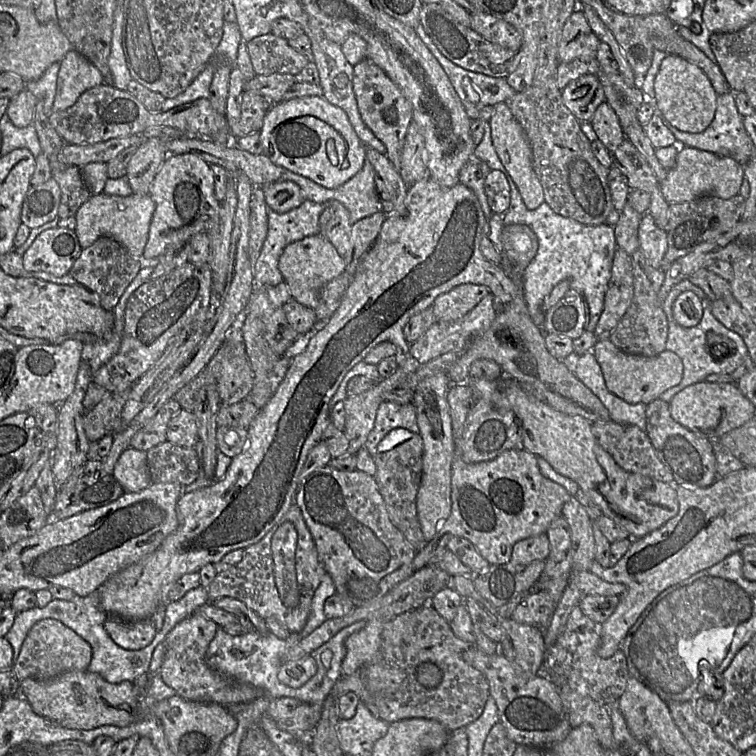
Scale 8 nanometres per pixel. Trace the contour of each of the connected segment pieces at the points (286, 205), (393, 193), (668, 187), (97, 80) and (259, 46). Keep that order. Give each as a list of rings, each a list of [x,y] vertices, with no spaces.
[[[280,181],[259,186],[264,193],[269,209],[276,213],[286,213],[299,207],[306,199],[300,187],[292,181]]]
[[[363,144],[366,147],[366,160],[373,166],[374,181],[384,213],[386,216],[388,213],[405,214],[409,186],[384,154]]]
[[[685,147],[679,150],[676,164],[674,168],[668,169],[666,178],[660,182],[660,188],[670,204],[691,201],[704,195],[730,199],[739,195],[744,172],[744,165],[730,156]]]
[[[74,48],[59,64],[56,96],[48,116],[72,106],[83,92],[104,83],[97,67]]]
[[[273,32],[256,36],[246,43],[256,75],[298,74],[310,60],[296,51],[289,41]]]

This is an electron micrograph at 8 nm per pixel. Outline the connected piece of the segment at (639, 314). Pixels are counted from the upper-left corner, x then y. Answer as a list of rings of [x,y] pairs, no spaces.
[[[638,249],[631,256],[634,295],[632,303],[617,326],[610,332],[609,339],[623,352],[641,356],[656,356],[666,350],[668,321],[658,293],[664,282],[662,269],[652,267]]]

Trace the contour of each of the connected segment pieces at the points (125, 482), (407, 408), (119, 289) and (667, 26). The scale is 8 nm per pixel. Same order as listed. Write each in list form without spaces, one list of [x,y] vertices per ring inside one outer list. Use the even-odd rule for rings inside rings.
[[[129,446],[117,460],[114,477],[122,485],[125,492],[139,492],[152,484],[147,465],[147,453]]]
[[[383,400],[377,410],[375,424],[369,433],[364,447],[374,458],[379,452],[379,443],[394,429],[407,429],[414,434],[419,434],[416,408],[414,404],[404,405]]]
[[[101,236],[92,245],[82,249],[69,275],[80,285],[96,293],[100,298],[101,306],[112,312],[140,269],[140,260],[132,257],[122,244],[111,237]]]
[[[649,14],[633,16],[633,27],[642,40],[649,42],[658,52],[675,54],[698,66],[709,78],[713,88],[718,95],[729,91],[728,83],[715,61],[712,61],[698,47],[682,38],[673,24],[665,14]]]

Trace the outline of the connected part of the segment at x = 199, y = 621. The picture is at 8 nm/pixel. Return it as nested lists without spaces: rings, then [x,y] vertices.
[[[194,612],[180,621],[165,637],[165,656],[159,670],[164,683],[175,690],[183,699],[216,703],[228,709],[231,705],[245,704],[265,696],[265,691],[251,684],[242,683],[230,678],[216,669],[210,667],[207,661],[207,652],[211,641],[214,639],[218,625]]]

